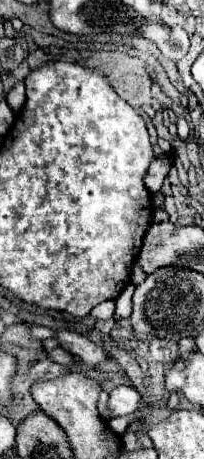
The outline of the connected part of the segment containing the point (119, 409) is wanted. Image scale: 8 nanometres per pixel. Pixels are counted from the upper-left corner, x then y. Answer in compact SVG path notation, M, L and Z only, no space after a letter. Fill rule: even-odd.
M117 386L109 392L109 400L107 400L107 410L109 414L107 416L101 416L105 422L111 422L113 418L119 418L119 416L127 416L131 412L137 410L141 402L141 396L135 388L129 388L129 386Z

